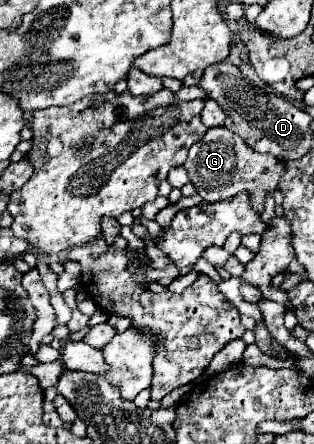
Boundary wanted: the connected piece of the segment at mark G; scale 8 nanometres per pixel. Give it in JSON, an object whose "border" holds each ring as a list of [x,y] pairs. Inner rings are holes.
{"border":[[[214,127],[214,129],[208,129],[208,133],[204,135],[202,141],[198,141],[196,145],[190,147],[184,169],[188,171],[188,177],[194,183],[198,195],[206,203],[216,203],[222,199],[230,199],[230,197],[238,195],[240,191],[250,191],[254,207],[258,207],[258,211],[262,211],[266,193],[276,189],[286,167],[274,155],[256,153],[252,147],[246,145],[246,141],[240,135],[232,133],[230,129]]]}

